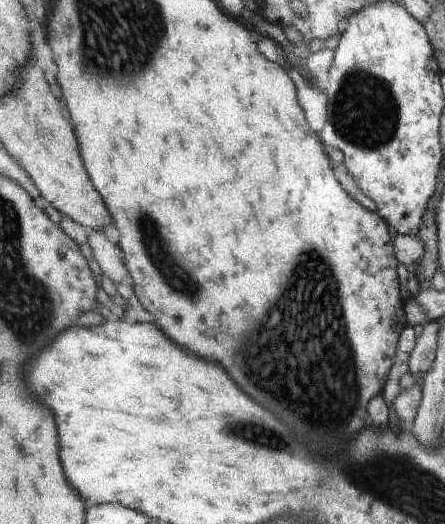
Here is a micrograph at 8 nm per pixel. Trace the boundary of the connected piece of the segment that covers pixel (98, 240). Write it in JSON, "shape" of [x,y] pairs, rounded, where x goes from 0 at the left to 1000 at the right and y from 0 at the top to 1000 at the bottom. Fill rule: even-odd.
{"shape":[[[200,435],[196,447],[196,462],[229,521],[238,523],[256,540],[288,532],[288,542],[297,546],[299,532],[265,466],[247,460],[225,439]]]}

